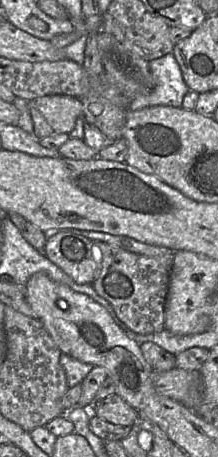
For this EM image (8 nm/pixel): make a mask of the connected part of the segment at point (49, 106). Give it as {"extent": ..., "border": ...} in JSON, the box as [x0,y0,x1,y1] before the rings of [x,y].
{"extent":[29,95,83,134],"border":[[[46,95],[29,102],[35,105],[54,133],[69,134],[83,113],[83,103],[67,95]]]}

